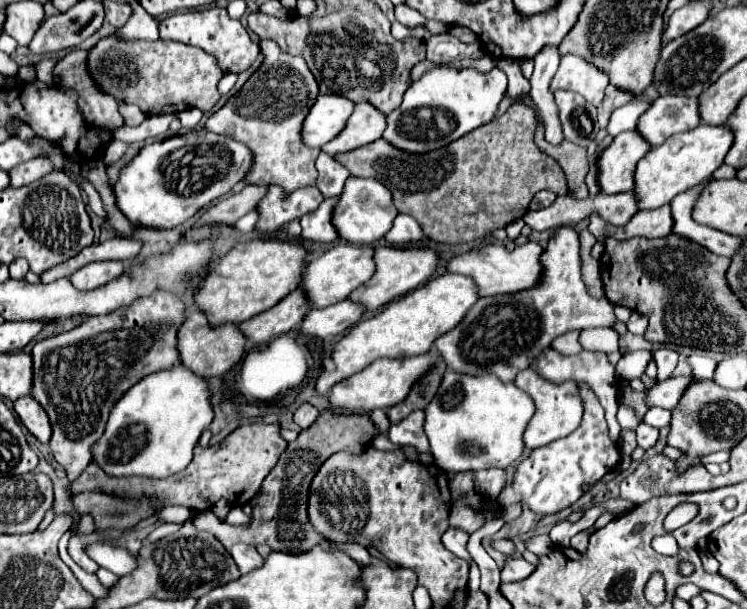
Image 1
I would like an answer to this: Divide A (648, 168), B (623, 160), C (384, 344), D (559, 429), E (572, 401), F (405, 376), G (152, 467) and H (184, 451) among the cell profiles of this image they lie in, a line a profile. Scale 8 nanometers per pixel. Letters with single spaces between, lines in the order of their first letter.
A
B
C
D E
F
G H

